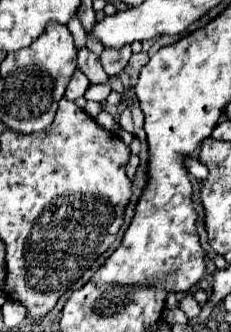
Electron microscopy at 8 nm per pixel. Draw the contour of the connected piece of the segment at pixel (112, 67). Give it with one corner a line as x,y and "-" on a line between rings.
125,45
125,49
105,49
101,55
101,65
109,77
115,77
125,69
129,57
131,57
129,45

